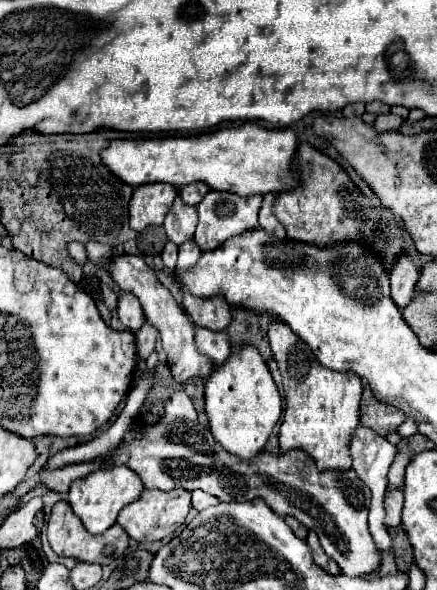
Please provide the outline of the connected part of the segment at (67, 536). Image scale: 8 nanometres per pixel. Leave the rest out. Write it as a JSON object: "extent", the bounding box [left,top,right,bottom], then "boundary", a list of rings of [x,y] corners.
{"extent":[48,500,128,564],"boundary":[[[60,500],[56,502],[52,516],[48,520],[48,542],[52,546],[52,550],[58,556],[72,556],[78,562],[96,562],[96,564],[110,564],[116,558],[120,558],[126,548],[128,548],[128,534],[124,532],[124,528],[120,524],[114,524],[106,534],[94,536],[90,534],[84,524],[76,518],[76,514],[72,512],[72,508],[68,506],[68,500]]]}

